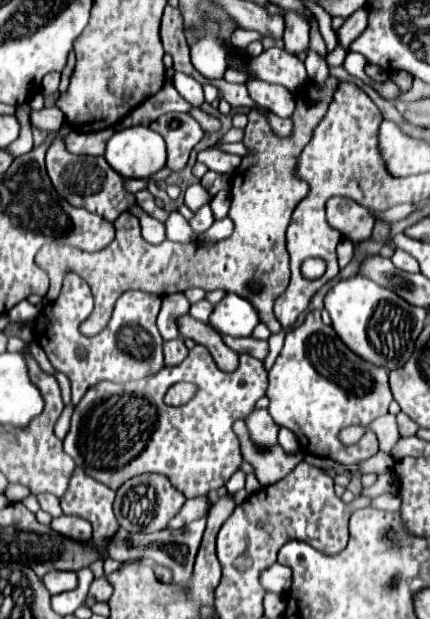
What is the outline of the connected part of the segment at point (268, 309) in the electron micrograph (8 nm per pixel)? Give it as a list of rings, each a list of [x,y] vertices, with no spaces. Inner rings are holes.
[[[329,77],[323,87],[309,85],[309,89],[297,97],[297,109],[291,115],[293,135],[285,139],[279,139],[271,133],[267,119],[259,111],[249,111],[243,143],[247,149],[253,149],[255,155],[245,157],[233,173],[228,217],[235,223],[235,233],[229,239],[215,245],[181,245],[171,241],[151,245],[141,237],[139,219],[131,213],[121,213],[113,223],[117,231],[113,243],[97,253],[83,253],[69,245],[45,245],[37,253],[37,265],[45,269],[51,279],[51,289],[47,293],[49,301],[53,301],[53,293],[61,289],[67,273],[79,273],[89,283],[95,297],[95,309],[91,319],[83,323],[83,333],[95,335],[107,325],[115,299],[129,289],[149,291],[159,297],[181,293],[191,287],[201,287],[203,291],[223,289],[251,301],[259,311],[259,319],[269,327],[269,331],[279,333],[281,325],[273,315],[273,301],[289,285],[289,253],[285,249],[285,231],[293,209],[309,193],[309,185],[295,175],[297,159],[311,140],[317,123],[323,119],[337,83],[339,81],[335,77]]]

